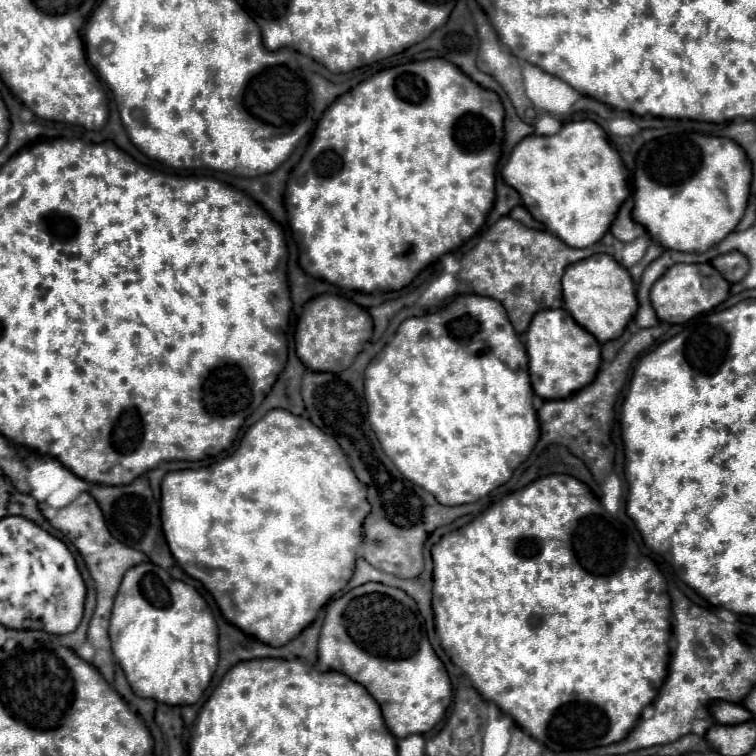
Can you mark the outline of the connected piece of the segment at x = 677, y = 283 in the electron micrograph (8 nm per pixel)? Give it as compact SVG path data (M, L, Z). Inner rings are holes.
M709 263L703 265L673 265L661 279L655 281L651 289L651 303L659 317L659 321L665 323L685 323L695 315L707 313L715 309L719 303L723 303L729 295L729 281L717 273Z

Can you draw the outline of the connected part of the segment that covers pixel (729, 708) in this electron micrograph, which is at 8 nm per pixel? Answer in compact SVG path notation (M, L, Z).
M717 701L717 705L713 705L713 717L717 723L723 723L723 725L739 725L749 721L753 715L743 705Z

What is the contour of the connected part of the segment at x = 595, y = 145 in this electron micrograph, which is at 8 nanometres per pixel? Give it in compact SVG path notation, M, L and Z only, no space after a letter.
M569 121L555 135L525 137L513 147L501 175L521 195L527 211L573 247L597 243L629 195L621 157L605 131L593 121Z

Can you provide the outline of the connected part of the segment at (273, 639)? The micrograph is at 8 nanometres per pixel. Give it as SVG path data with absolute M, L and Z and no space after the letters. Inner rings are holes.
M271 409L265 417L261 417L255 425L247 429L241 439L241 445L229 457L201 469L185 469L185 471L171 471L161 481L161 523L167 545L177 561L177 565L193 579L201 581L203 587L213 595L215 603L219 605L223 617L239 627L241 631L257 637L259 641L271 647L283 647L291 639L295 639L319 613L319 609L339 593L353 577L357 547L361 543L361 525L365 515L369 513L369 503L365 501L365 485L361 485L349 469L347 457L337 445L333 437L317 429L307 417L291 415L285 409Z

